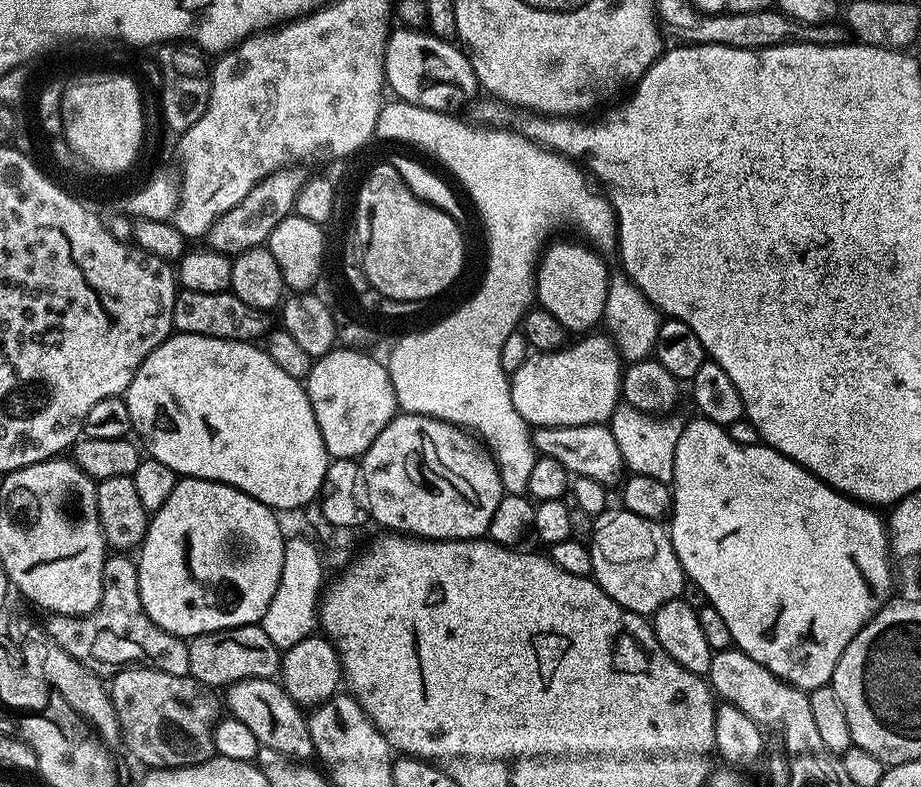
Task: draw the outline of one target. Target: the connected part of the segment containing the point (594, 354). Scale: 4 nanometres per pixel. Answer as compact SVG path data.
M596 334L577 339L580 341L573 348L529 355L522 366L511 373L512 405L533 429L604 424L611 419L622 396L622 364L605 335L592 335Z

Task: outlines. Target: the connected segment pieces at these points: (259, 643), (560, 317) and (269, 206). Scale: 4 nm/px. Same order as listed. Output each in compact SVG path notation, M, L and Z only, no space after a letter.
M259 624L207 632L191 637L187 645L188 675L209 689L223 689L229 684L237 684L240 680L267 680L275 677L280 669L281 649L271 644Z
M551 248L547 249L538 266L535 299L539 307L556 318L569 333L587 333L603 319L610 271L586 248Z
M293 162L263 177L236 206L226 210L213 221L206 233L207 247L211 251L225 254L261 247L274 230L274 226L278 226L278 222L285 220L295 209L298 190L302 190L302 186L310 179L310 172L307 172L304 166L303 163Z

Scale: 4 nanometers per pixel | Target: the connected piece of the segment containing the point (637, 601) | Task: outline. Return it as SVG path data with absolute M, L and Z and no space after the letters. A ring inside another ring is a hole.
M627 510L619 511L600 522L605 524L598 525L590 539L592 576L618 606L641 618L648 618L663 604L681 595L686 583L684 568L672 549L669 533L665 529L663 532L659 523Z

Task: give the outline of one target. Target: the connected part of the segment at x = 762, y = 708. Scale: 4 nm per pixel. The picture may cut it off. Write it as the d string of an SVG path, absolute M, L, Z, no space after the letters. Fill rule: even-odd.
M739 650L717 651L712 657L712 665L708 667L706 676L715 695L717 692L721 696L719 697L721 701L735 704L761 726L777 724L782 731L786 732L790 728L788 718L798 716L806 730L812 728L813 714L808 696L792 685L785 684L783 680L779 680L773 669L745 657Z

